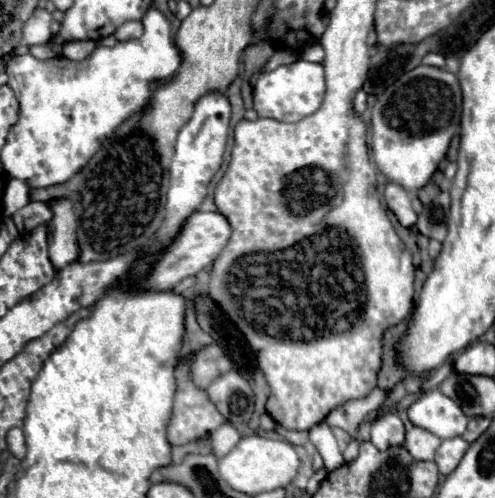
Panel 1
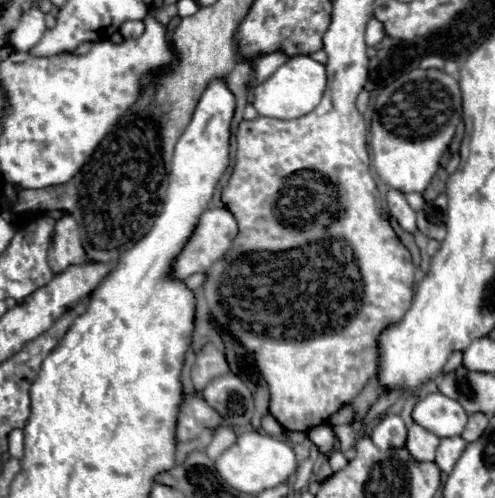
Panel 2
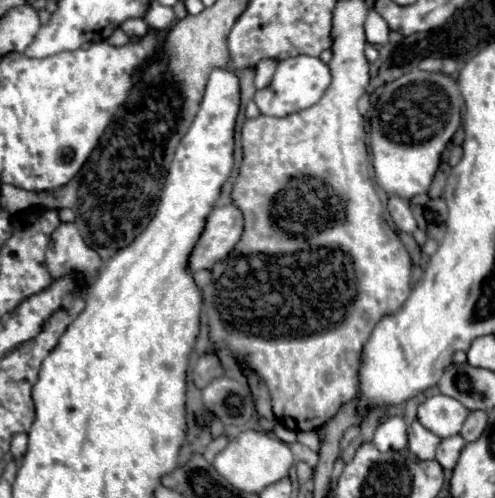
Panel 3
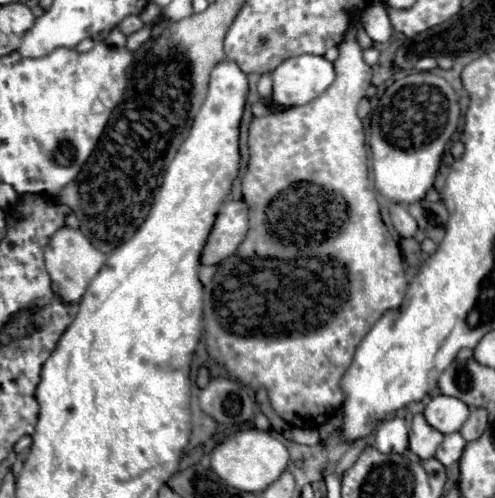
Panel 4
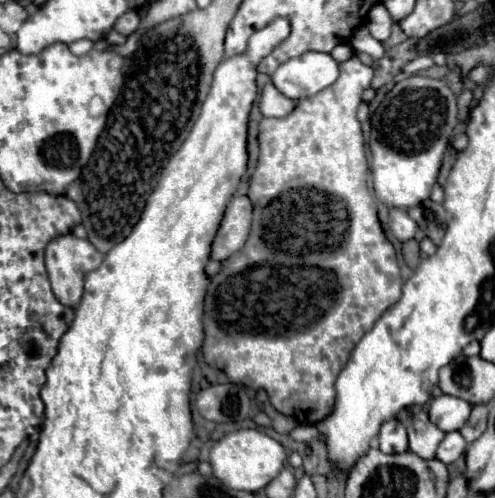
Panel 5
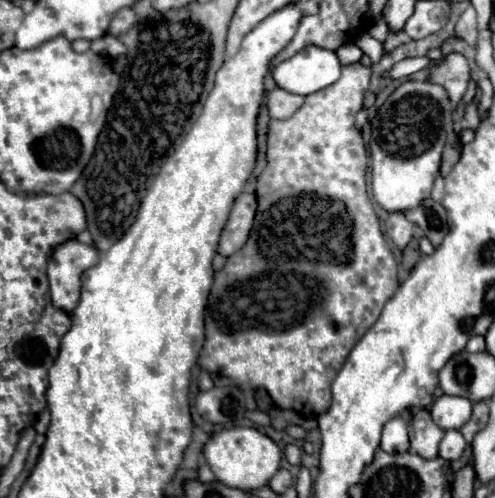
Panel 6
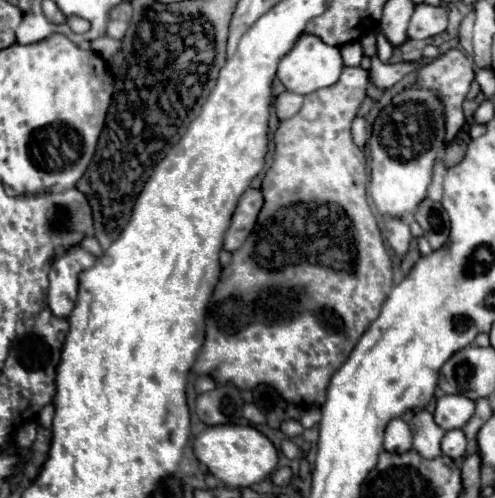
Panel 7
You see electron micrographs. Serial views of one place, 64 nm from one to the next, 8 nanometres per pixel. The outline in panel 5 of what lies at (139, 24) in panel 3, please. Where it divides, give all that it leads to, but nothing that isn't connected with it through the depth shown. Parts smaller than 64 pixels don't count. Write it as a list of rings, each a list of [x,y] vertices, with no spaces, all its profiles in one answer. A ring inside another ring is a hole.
[[[126,12],[124,16],[120,16],[120,20],[116,20],[114,30],[118,30],[124,36],[128,36],[128,34],[132,34],[138,28],[138,24],[140,24],[138,12]]]

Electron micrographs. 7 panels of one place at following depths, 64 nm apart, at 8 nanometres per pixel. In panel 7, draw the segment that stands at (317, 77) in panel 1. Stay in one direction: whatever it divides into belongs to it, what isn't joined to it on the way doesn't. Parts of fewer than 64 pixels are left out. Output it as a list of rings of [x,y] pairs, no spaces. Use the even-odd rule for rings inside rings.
[[[302,36],[296,46],[280,60],[278,64],[278,80],[290,90],[290,92],[296,92],[296,94],[310,94],[314,90],[320,90],[320,88],[326,88],[326,86],[332,86],[340,74],[342,74],[342,56],[340,56],[340,50],[338,48],[332,48],[328,44],[324,44],[320,38],[316,36]]]

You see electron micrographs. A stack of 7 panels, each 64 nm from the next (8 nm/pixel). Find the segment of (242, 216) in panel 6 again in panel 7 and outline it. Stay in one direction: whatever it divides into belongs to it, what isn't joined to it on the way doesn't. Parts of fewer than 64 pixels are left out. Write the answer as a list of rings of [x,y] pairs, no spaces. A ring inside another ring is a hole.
[[[246,190],[232,214],[230,228],[226,230],[224,236],[224,250],[226,252],[236,252],[252,232],[256,224],[256,216],[262,208],[262,192],[260,190]]]

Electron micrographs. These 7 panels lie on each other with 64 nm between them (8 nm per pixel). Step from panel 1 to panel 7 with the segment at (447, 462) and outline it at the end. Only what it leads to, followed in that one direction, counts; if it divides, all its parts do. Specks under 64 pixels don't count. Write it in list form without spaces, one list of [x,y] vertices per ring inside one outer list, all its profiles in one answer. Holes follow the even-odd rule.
[[[462,430],[446,432],[444,440],[442,440],[442,454],[452,460],[458,460],[464,456],[464,452],[466,452],[466,438],[464,438]]]

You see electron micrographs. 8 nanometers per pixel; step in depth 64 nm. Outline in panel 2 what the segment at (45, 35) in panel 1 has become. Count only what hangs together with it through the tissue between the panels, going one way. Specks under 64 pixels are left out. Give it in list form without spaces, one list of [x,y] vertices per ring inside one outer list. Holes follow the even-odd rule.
[[[34,6],[28,12],[24,12],[24,16],[20,18],[20,26],[10,36],[10,46],[14,50],[28,52],[30,48],[34,48],[38,44],[38,40],[44,36],[46,30],[48,30],[46,28],[46,14]]]

